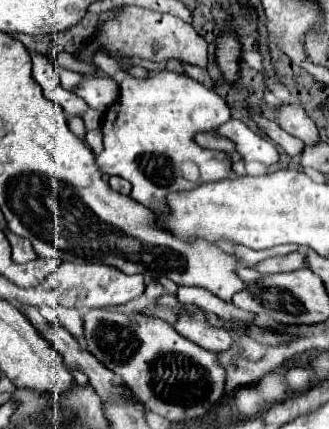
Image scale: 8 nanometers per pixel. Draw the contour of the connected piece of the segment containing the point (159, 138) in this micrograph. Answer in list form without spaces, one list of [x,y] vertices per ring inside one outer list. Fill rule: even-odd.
[[[126,69],[120,73],[120,97],[102,117],[104,149],[96,155],[96,165],[102,173],[128,179],[132,183],[132,199],[158,213],[166,209],[166,193],[232,177],[226,153],[202,149],[192,141],[196,133],[216,129],[230,119],[230,109],[218,93],[206,89],[186,73],[164,69],[150,71],[144,79],[130,75]],[[184,161],[196,163],[196,181],[182,175]]]

